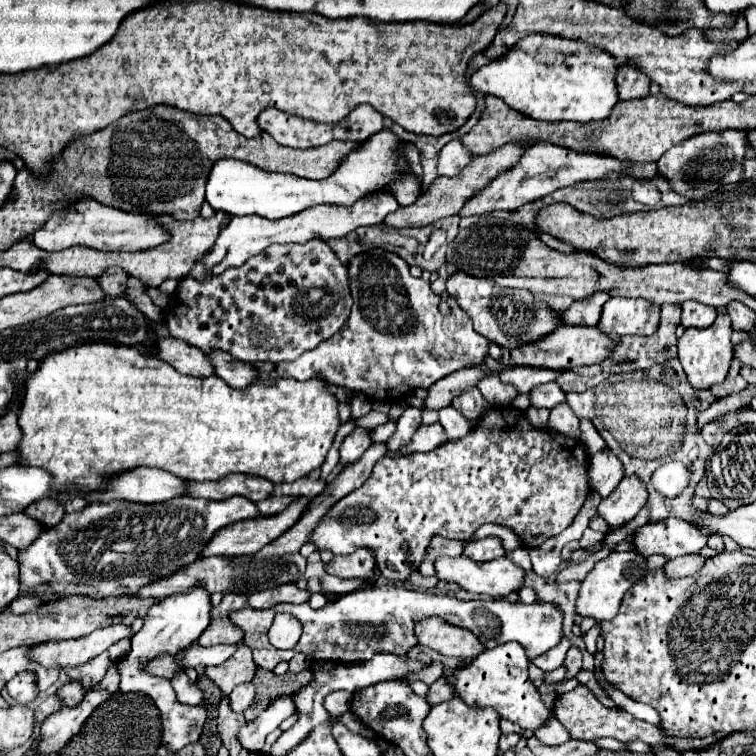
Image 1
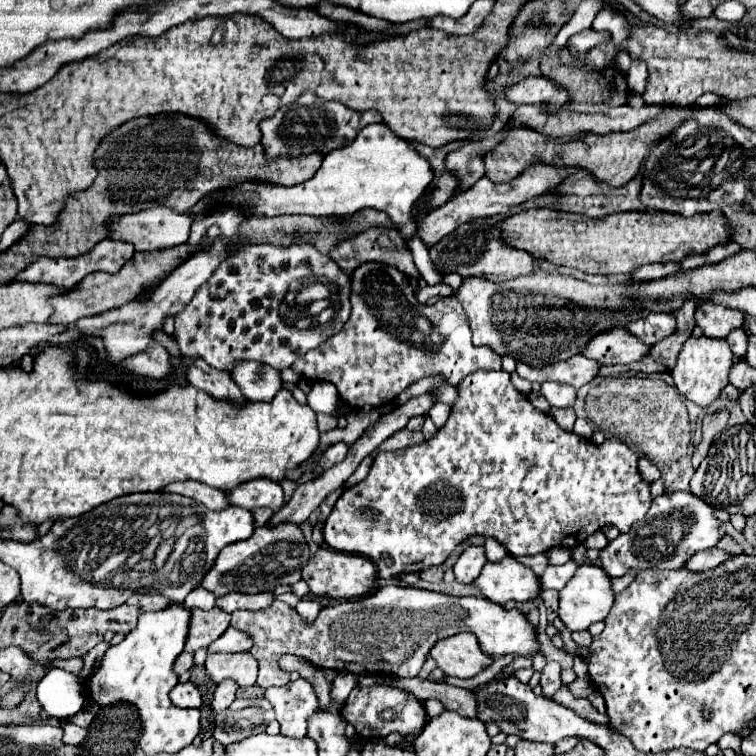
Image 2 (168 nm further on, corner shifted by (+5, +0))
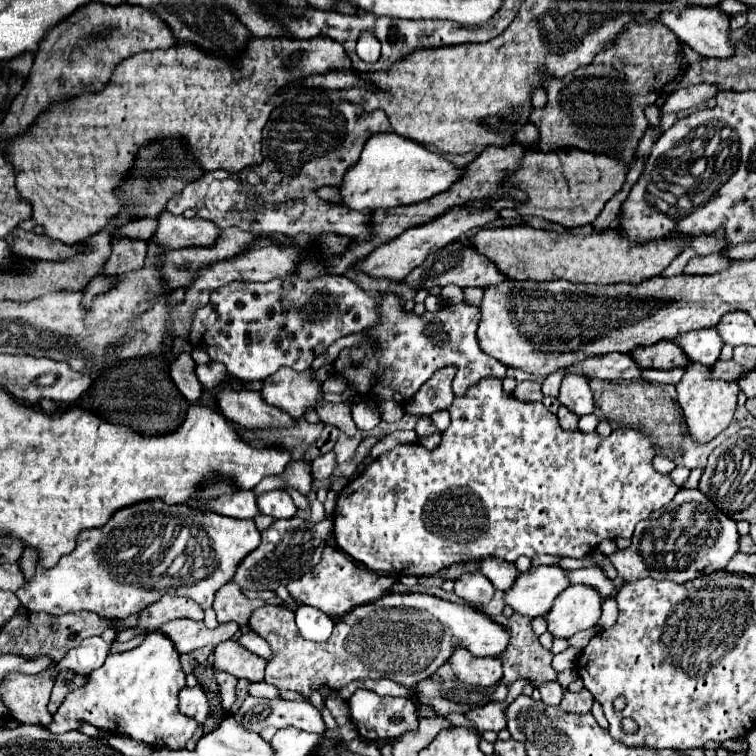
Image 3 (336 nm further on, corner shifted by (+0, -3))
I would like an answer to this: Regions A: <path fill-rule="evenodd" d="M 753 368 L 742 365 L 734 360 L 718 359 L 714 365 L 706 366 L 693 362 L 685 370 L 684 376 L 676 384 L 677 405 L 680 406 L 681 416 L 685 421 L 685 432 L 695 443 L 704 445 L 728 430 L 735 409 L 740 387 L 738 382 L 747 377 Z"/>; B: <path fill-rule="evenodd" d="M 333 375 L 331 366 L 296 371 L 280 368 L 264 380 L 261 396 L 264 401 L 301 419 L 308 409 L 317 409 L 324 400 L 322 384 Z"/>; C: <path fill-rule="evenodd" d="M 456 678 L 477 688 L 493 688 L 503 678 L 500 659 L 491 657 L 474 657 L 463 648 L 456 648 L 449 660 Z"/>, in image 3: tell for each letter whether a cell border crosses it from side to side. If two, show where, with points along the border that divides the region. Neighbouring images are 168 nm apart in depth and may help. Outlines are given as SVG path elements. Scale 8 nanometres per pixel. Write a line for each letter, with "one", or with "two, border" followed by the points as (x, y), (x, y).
A: two, border (709, 366), (708, 374), (713, 379), (737, 382)
B: one
C: one

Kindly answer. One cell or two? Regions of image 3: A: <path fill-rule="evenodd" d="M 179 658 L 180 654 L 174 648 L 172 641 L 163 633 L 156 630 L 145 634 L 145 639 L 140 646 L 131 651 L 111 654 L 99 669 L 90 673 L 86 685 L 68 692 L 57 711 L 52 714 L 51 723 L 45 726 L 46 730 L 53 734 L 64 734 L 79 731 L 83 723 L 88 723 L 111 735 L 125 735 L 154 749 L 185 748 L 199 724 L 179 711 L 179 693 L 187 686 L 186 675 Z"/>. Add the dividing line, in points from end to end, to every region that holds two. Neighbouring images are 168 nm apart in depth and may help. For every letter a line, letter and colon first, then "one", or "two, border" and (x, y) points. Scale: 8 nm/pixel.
A: one

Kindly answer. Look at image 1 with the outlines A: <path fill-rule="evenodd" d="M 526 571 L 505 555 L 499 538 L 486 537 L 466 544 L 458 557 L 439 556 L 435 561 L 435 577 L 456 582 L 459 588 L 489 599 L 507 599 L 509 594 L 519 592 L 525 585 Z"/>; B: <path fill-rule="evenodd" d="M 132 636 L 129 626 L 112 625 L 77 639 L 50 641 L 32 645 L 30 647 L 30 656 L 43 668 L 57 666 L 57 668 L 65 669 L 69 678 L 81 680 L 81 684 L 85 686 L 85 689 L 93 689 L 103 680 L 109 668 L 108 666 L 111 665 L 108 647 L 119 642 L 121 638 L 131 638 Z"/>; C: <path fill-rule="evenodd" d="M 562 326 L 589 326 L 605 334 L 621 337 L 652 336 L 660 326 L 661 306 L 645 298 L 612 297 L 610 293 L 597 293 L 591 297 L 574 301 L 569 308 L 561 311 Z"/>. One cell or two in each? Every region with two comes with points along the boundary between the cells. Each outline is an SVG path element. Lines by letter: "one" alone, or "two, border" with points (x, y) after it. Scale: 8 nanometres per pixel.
A: two, border (462, 555), (478, 562), (488, 561), (504, 555)
B: two, border (107, 651), (102, 651), (89, 662), (82, 665), (64, 668)
C: two, border (613, 297), (601, 309), (596, 326)

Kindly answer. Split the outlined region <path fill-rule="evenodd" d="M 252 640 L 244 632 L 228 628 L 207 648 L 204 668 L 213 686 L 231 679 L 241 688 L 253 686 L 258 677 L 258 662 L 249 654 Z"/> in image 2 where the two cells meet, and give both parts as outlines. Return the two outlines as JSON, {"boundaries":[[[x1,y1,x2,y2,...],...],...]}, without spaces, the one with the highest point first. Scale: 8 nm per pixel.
{"boundaries":[[[230,627,223,633,223,636,212,642,206,651,207,653,247,652,251,645,252,640,247,634]],[[249,652,208,653,204,668,213,686,231,679,241,688,253,686,258,677,258,662]]]}

